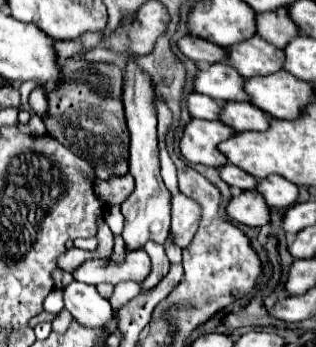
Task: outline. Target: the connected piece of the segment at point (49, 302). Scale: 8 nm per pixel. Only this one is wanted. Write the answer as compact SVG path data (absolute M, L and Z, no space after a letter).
M54 289L46 297L43 309L48 312L60 312L64 308L63 289Z

